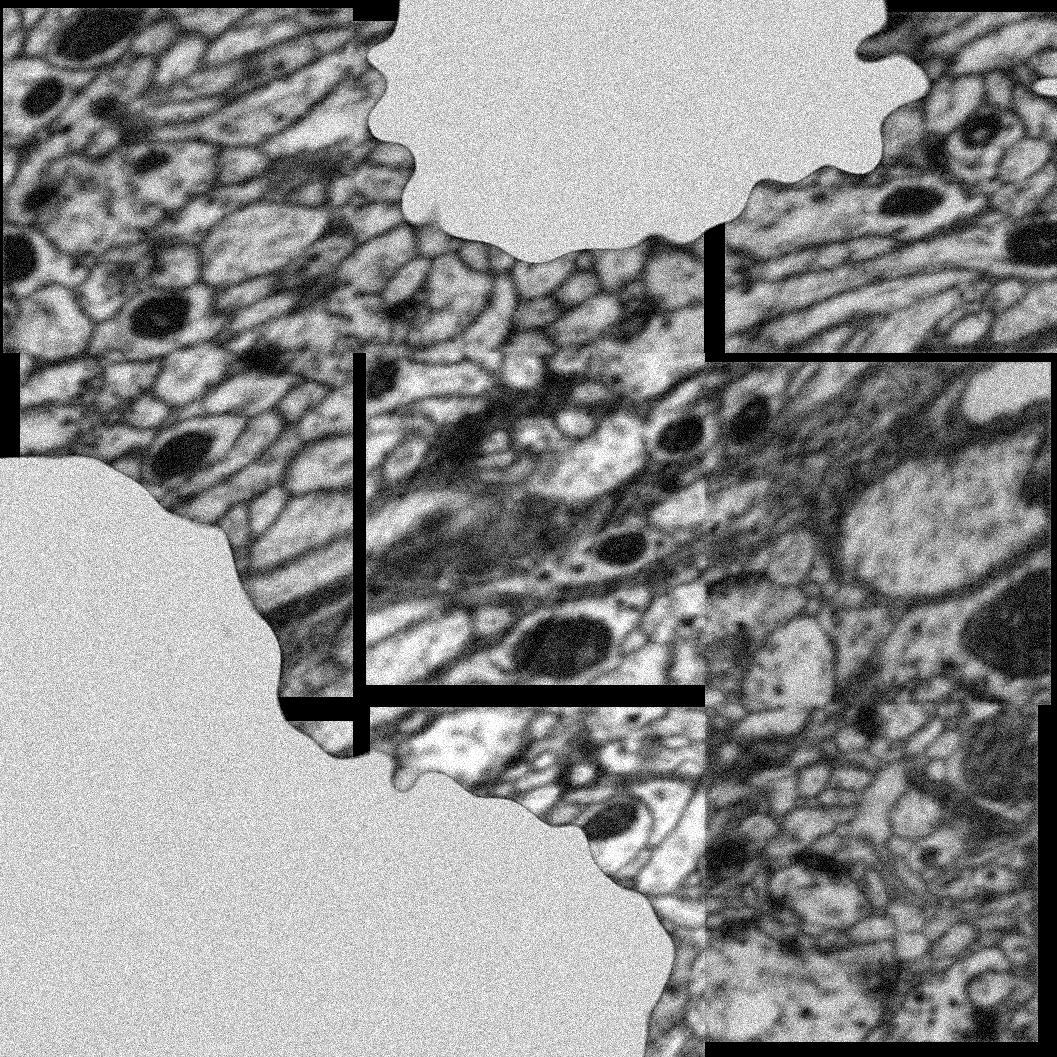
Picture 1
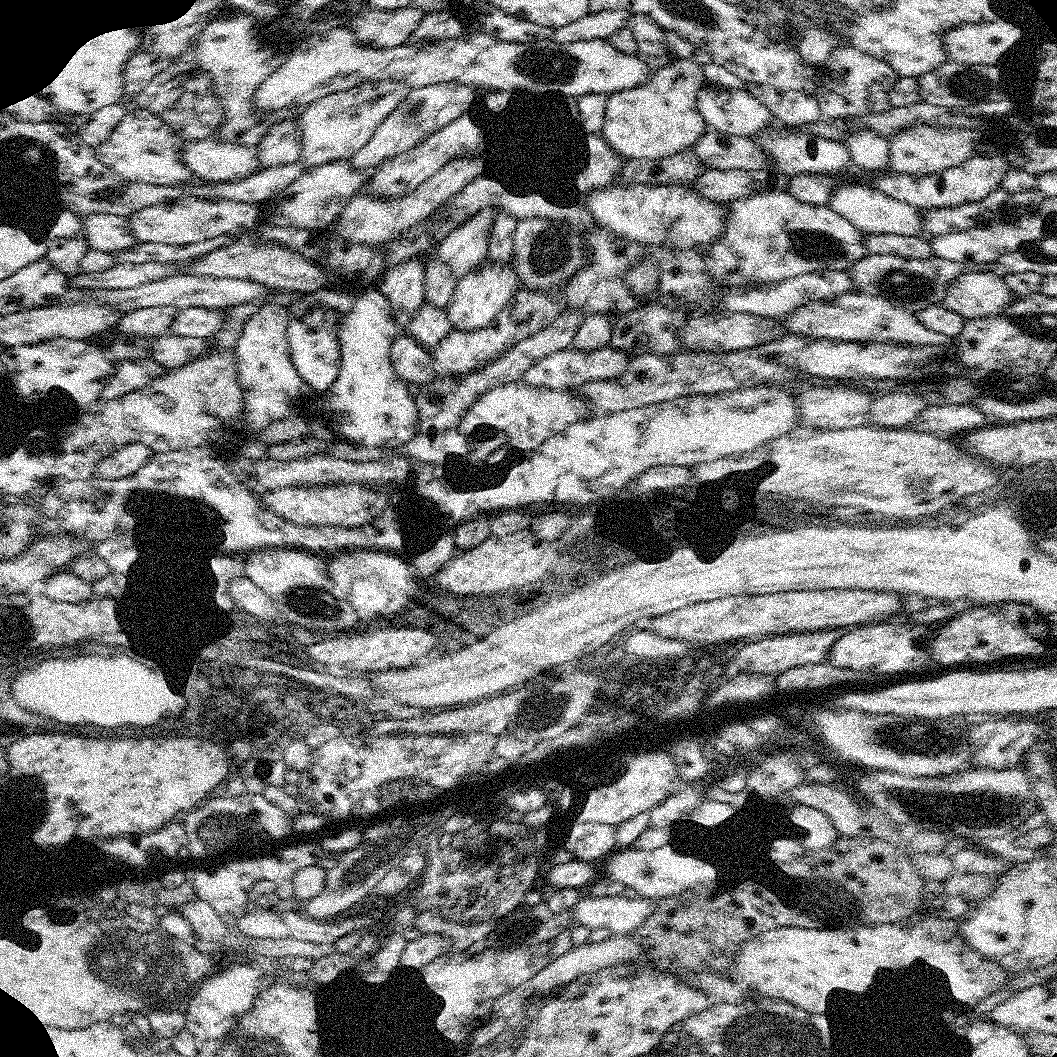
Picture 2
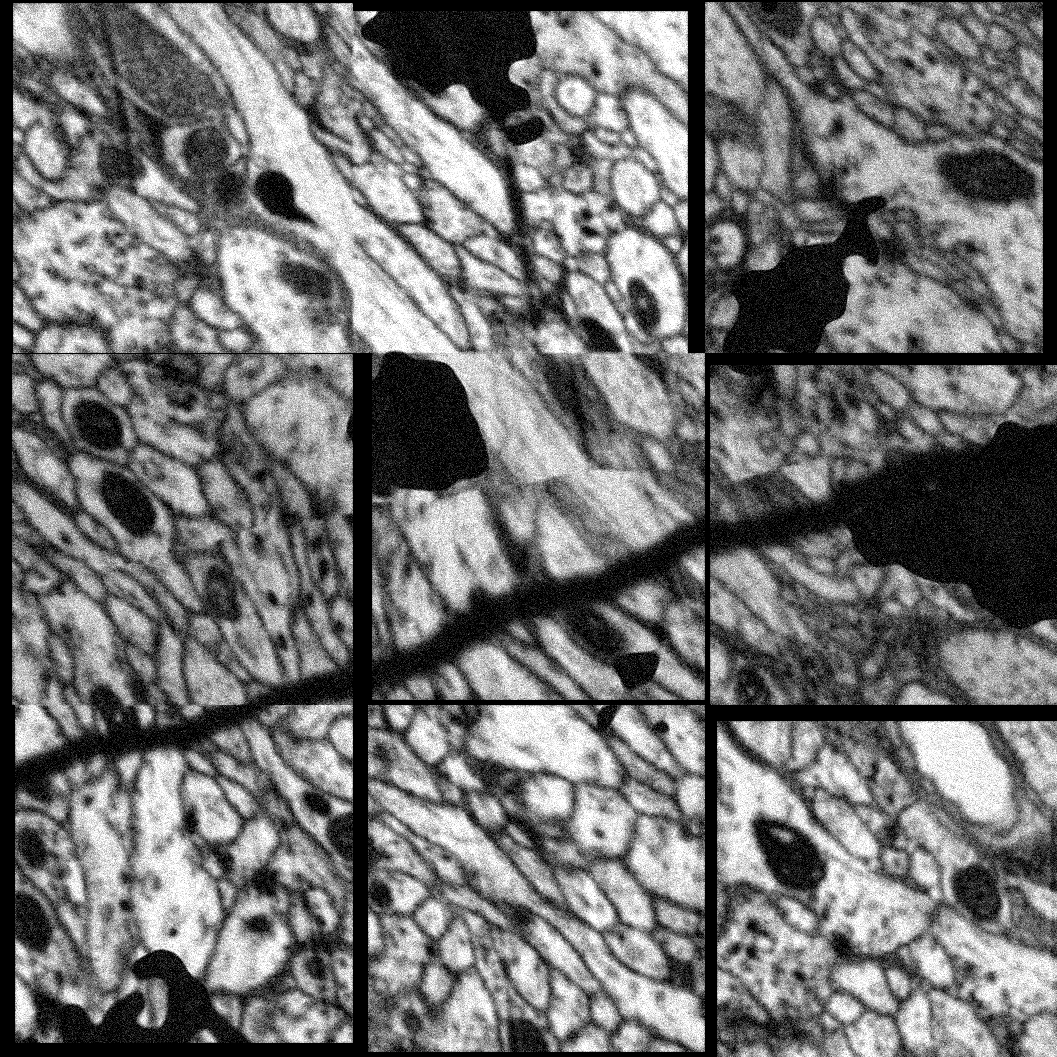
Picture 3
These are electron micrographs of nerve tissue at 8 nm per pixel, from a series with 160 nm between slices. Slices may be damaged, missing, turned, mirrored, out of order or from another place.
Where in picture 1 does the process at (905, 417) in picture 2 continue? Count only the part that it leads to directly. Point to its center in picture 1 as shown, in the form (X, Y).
(233, 528)

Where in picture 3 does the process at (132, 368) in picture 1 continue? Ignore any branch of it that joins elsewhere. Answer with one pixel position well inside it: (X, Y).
(39, 464)

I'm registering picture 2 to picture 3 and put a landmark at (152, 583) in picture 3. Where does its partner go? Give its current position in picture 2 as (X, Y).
(758, 156)

